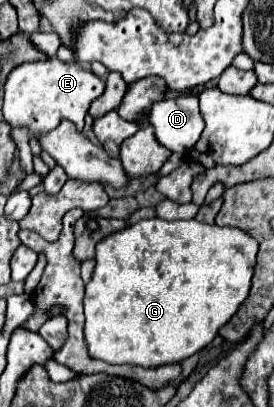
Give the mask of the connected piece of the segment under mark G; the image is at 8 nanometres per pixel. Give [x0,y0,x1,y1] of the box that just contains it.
[83,220,257,368]

